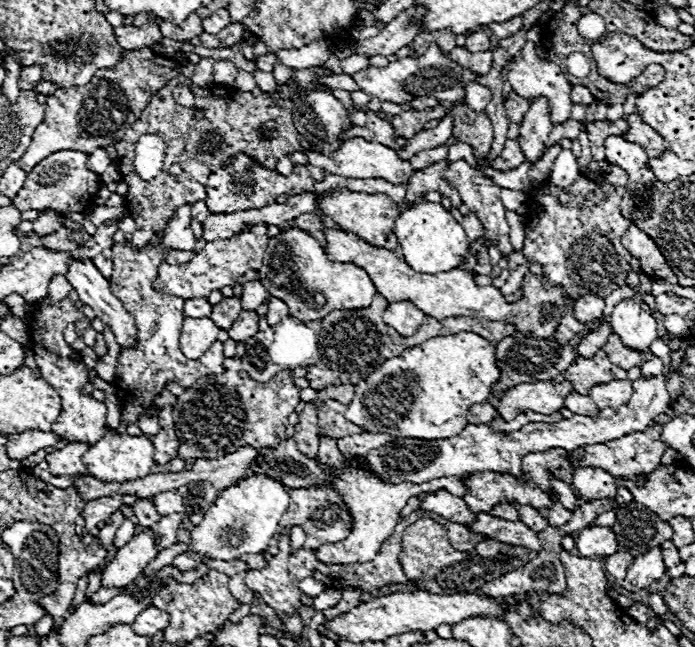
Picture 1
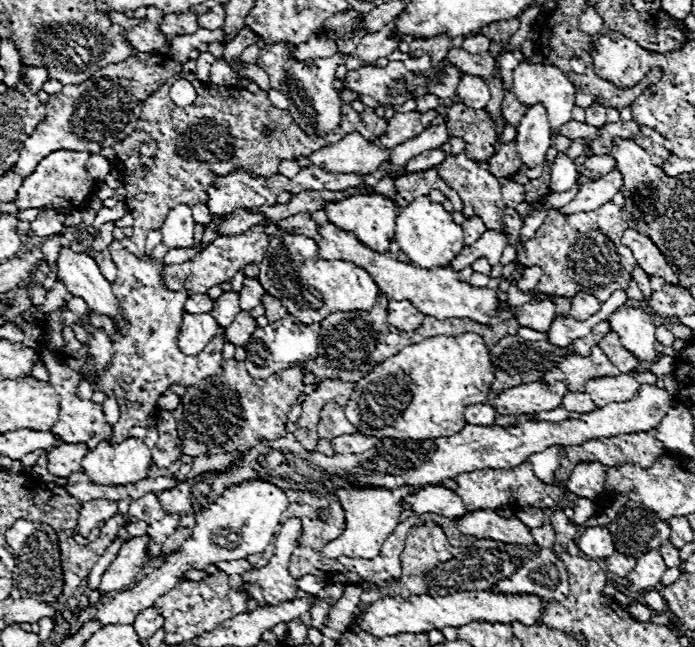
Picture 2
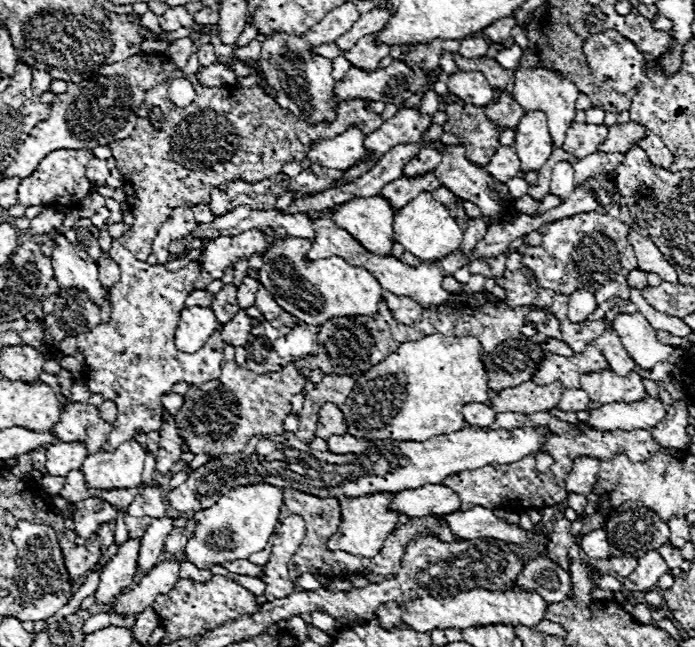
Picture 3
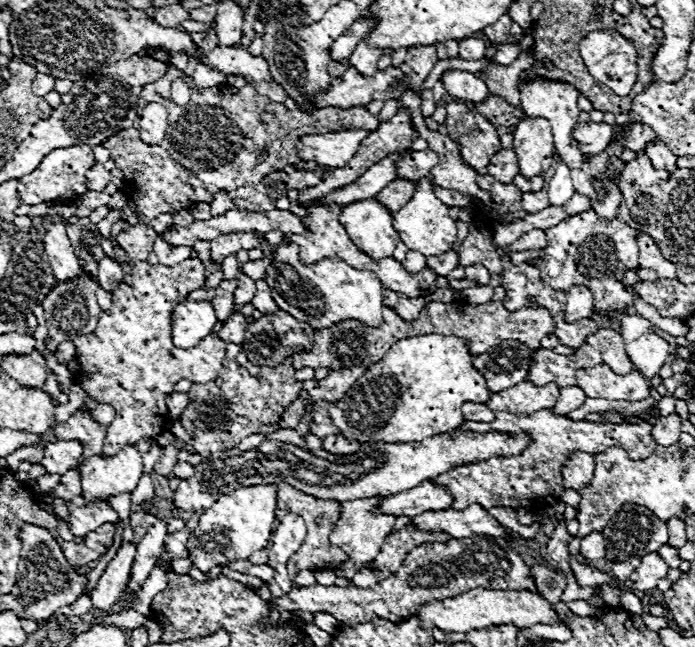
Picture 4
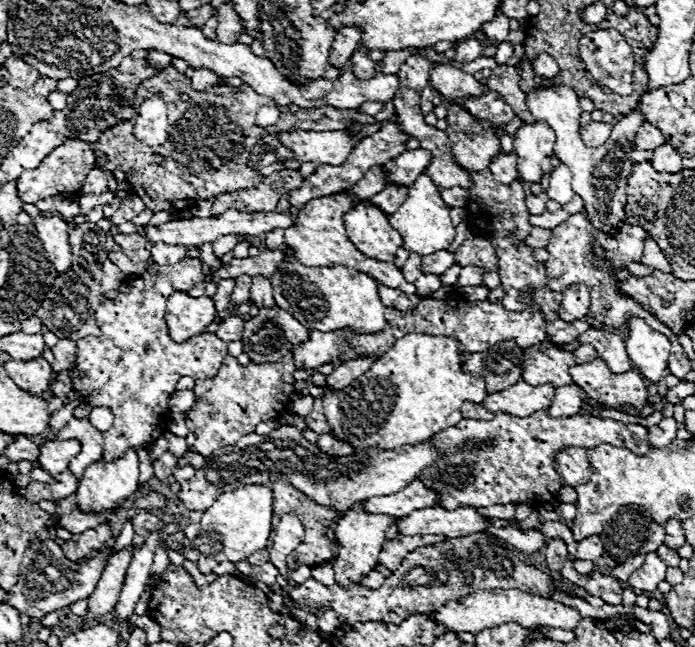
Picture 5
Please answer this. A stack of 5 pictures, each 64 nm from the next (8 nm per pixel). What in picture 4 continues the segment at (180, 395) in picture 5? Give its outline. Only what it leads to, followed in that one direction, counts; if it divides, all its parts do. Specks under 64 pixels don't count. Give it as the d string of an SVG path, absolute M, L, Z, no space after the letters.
M172 392L168 394L166 398L166 406L168 406L168 411L171 415L180 415L184 408L188 406L188 394L182 394L182 392Z

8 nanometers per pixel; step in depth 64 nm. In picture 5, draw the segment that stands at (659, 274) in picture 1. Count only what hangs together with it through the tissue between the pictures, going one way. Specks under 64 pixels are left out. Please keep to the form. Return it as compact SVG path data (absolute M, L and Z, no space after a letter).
M646 236L644 238L644 254L642 254L642 260L640 260L644 266L652 266L654 270L660 270L660 272L666 272L666 274L672 274L672 266L670 262L666 260L664 252L658 248L658 244Z

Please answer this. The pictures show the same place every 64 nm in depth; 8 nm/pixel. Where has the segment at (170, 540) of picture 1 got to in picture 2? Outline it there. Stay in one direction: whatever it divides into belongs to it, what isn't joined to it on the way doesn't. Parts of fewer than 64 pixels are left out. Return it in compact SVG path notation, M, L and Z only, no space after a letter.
M166 514L162 520L148 526L146 534L152 538L152 546L148 548L148 554L152 554L152 558L158 558L162 554L162 544L168 536L174 534L174 530L178 528L178 520L180 514Z

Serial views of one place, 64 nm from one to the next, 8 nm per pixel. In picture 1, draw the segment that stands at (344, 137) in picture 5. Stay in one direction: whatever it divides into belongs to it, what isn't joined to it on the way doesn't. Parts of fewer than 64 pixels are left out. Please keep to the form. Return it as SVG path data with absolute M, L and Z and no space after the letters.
M364 138L346 140L332 158L328 158L324 154L316 154L316 152L306 152L306 156L312 166L324 168L326 172L332 172L332 174L338 174L344 178L382 178L382 180L394 182L398 186L398 184L406 184L410 180L410 176L414 174L412 164L408 160L402 160L396 150L392 150L380 142L368 142Z

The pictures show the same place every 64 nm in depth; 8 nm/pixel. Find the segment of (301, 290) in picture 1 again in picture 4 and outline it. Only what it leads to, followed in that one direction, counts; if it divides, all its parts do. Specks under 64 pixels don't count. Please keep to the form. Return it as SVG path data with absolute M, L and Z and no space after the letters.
M288 242L274 250L272 264L268 266L264 280L272 290L274 302L280 310L286 310L296 320L320 330L332 322L356 318L378 326L382 320L382 284L370 270L358 270L338 258L324 258L316 264L302 264L298 260L298 246Z

